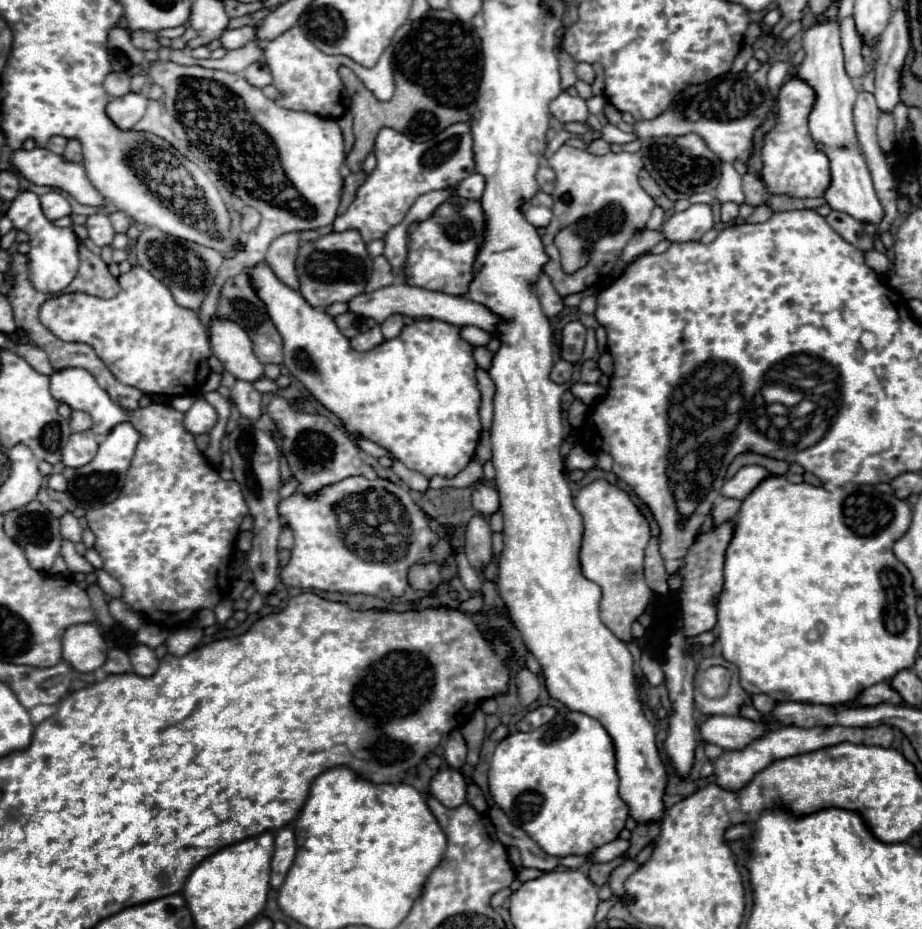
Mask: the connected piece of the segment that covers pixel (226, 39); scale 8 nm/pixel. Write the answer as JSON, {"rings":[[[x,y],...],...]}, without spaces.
{"rings":[[[242,26],[242,28],[236,28],[236,30],[226,30],[220,36],[220,42],[226,50],[232,50],[232,48],[240,48],[240,46],[248,44],[250,40],[254,40],[254,36],[256,36],[254,26]]]}

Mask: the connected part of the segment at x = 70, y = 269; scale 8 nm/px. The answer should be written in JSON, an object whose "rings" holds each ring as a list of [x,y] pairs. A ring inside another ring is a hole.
{"rings":[[[24,190],[20,192],[6,216],[12,220],[16,230],[24,230],[30,234],[30,280],[34,284],[34,288],[38,288],[40,292],[50,292],[50,294],[60,294],[76,276],[78,270],[78,246],[80,240],[76,236],[76,232],[72,228],[54,228],[54,224],[42,214],[40,208],[40,200],[34,192]]]}

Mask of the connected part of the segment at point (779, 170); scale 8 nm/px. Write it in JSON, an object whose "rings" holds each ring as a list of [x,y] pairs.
{"rings":[[[792,78],[786,82],[778,96],[778,116],[780,120],[776,126],[766,134],[766,144],[762,148],[762,180],[770,194],[786,194],[792,198],[812,198],[822,196],[826,184],[830,182],[828,172],[828,160],[824,154],[820,154],[814,148],[814,142],[810,140],[806,118],[810,114],[814,102],[814,90],[798,80]]]}

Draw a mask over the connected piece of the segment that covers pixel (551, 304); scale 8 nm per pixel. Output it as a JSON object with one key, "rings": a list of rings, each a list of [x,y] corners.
{"rings":[[[542,274],[536,282],[536,292],[540,296],[540,304],[542,304],[542,312],[552,318],[556,314],[560,314],[564,310],[564,302],[560,298],[560,294],[554,290],[550,278],[546,274]]]}

